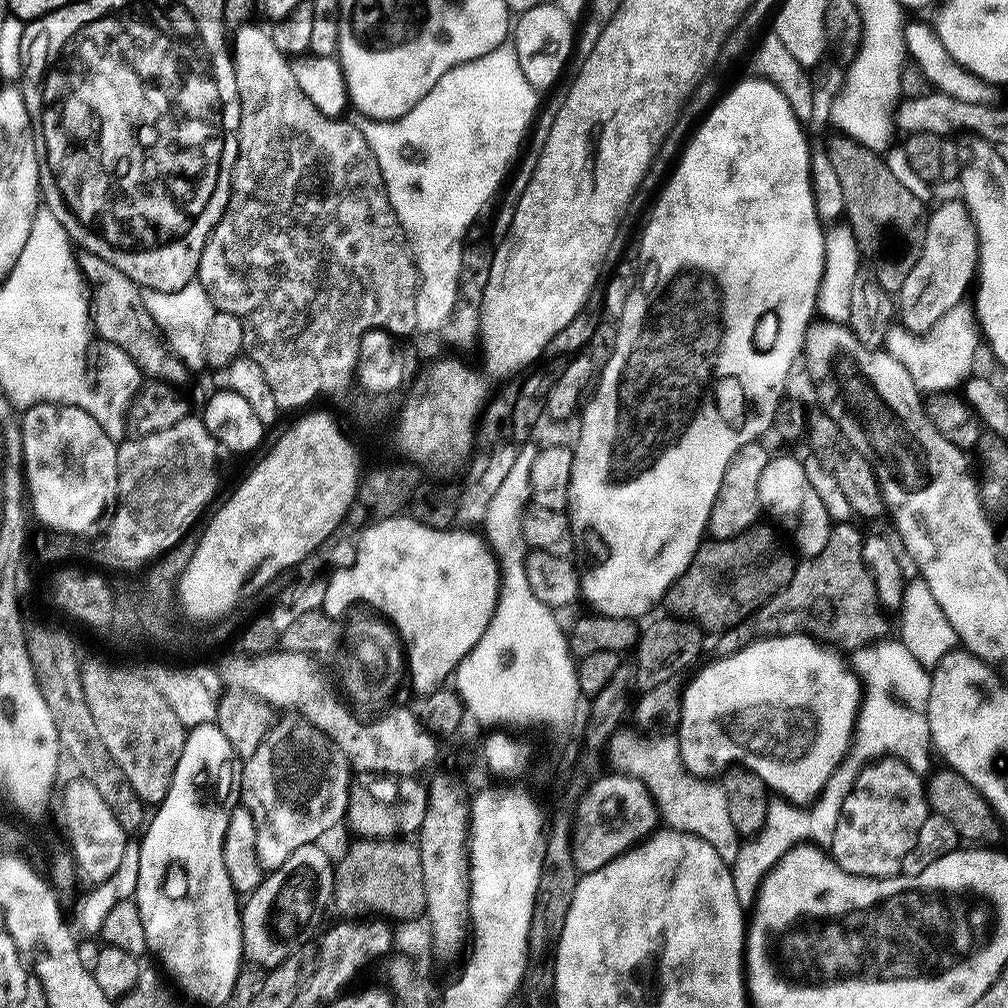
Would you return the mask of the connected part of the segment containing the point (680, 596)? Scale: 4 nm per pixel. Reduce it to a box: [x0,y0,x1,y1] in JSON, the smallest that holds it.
[662,522,797,634]

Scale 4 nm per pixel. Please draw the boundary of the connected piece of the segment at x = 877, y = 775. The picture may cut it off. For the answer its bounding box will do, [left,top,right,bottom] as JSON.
[830,758,930,876]

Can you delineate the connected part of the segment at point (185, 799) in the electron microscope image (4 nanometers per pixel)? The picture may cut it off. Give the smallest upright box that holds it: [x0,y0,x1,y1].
[135,723,244,1006]

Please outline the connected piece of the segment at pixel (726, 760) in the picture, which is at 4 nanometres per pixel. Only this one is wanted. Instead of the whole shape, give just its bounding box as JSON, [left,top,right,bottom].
[678,635,862,805]

